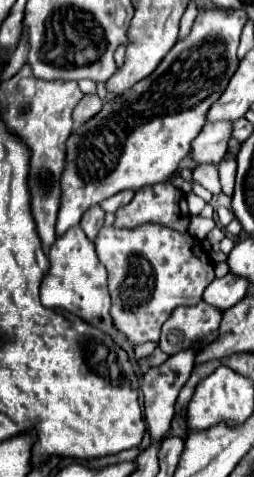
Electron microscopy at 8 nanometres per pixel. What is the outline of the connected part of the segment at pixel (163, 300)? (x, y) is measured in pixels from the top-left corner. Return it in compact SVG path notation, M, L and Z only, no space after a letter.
M142 224L130 230L122 230L116 226L102 228L96 238L96 252L108 270L108 288L112 294L110 314L116 322L116 328L134 346L148 340L156 342L160 336L160 326L168 320L172 310L176 306L198 304L202 300L204 288L214 280L214 262L208 258L202 244L194 236L182 234L162 224Z

